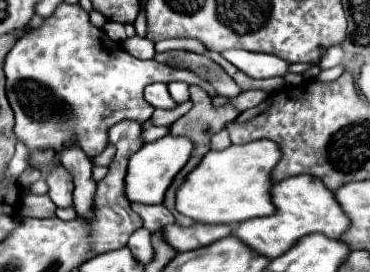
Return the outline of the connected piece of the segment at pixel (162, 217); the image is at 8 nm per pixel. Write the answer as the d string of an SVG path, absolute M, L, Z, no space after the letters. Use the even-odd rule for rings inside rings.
M132 203L132 209L144 219L144 227L152 233L158 229L174 223L174 215L160 203L160 205L144 205L144 203Z

